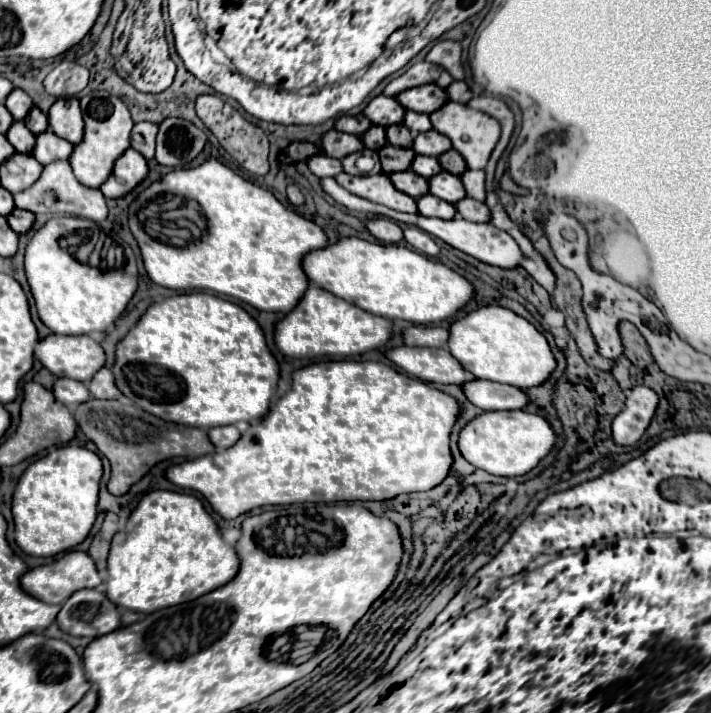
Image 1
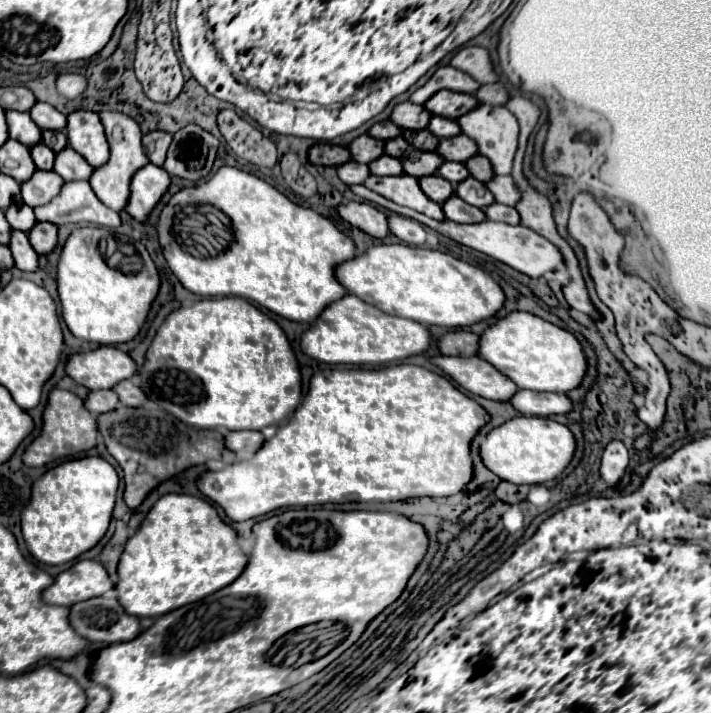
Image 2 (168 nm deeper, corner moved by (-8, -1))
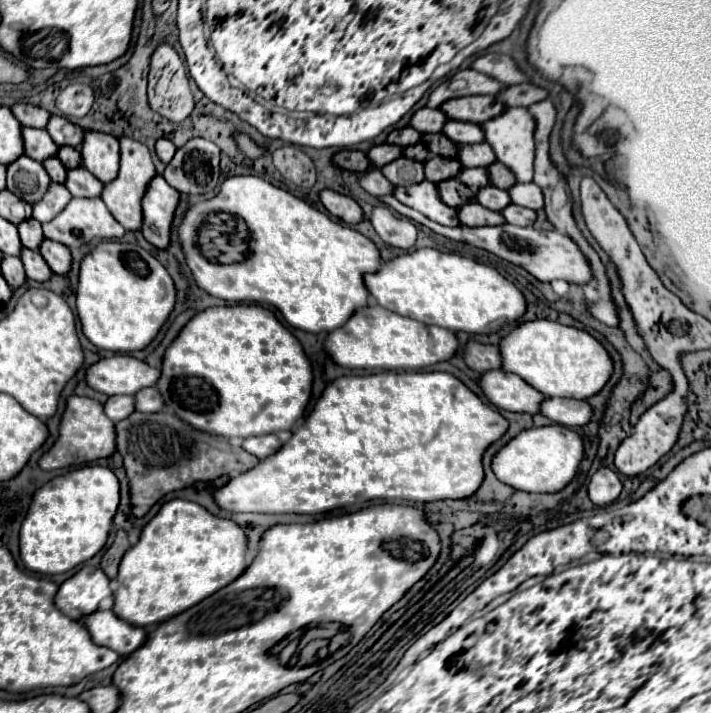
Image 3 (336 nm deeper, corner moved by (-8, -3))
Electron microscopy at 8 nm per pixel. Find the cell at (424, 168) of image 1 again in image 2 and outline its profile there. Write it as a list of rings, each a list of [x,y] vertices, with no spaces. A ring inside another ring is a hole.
[[[444,161],[440,167],[438,167],[438,171],[436,171],[440,177],[444,177],[446,181],[450,181],[450,183],[460,183],[462,179],[466,179],[470,173],[466,171],[466,167],[464,167],[464,163],[456,163],[456,161]]]

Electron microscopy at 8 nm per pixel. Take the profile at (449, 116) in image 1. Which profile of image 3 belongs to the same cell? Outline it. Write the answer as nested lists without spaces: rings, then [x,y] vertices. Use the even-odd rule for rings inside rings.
[[[522,107],[506,109],[506,113],[502,113],[496,119],[486,121],[482,127],[486,133],[486,143],[490,143],[494,147],[498,161],[504,163],[508,169],[512,169],[520,183],[532,181],[532,175],[534,175],[534,129],[536,129],[536,121],[534,121],[532,113]]]

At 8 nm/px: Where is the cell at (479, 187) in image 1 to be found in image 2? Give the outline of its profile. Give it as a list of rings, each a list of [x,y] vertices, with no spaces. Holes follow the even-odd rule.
[[[494,175],[490,181],[486,181],[486,187],[492,191],[494,201],[502,205],[514,205],[520,199],[518,189],[514,187],[514,181],[508,175]]]

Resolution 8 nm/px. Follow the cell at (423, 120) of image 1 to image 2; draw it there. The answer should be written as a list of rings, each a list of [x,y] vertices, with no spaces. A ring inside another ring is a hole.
[[[430,117],[430,123],[428,123],[428,131],[434,133],[438,139],[442,137],[454,137],[454,135],[460,135],[460,127],[456,121],[450,121],[446,117]]]

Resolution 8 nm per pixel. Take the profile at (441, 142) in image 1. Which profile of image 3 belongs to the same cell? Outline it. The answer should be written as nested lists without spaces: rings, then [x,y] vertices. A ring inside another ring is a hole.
[[[476,143],[460,147],[458,159],[464,167],[490,167],[496,161],[496,153],[488,143]]]

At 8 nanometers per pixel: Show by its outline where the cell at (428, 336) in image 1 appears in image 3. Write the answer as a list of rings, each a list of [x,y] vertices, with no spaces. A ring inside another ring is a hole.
[[[468,343],[464,361],[470,369],[478,373],[486,373],[490,369],[502,367],[502,357],[498,345],[480,345],[480,343]]]

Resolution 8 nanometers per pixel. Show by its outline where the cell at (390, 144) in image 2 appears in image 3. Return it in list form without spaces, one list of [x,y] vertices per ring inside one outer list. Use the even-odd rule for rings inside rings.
[[[418,143],[418,145],[406,147],[406,149],[404,149],[404,157],[408,157],[408,159],[414,159],[414,161],[420,161],[420,163],[424,163],[424,161],[426,161],[426,157],[428,157],[428,149],[426,149],[422,143]]]

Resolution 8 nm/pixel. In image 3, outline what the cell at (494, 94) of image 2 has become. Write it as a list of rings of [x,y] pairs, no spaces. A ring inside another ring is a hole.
[[[520,83],[504,89],[498,95],[506,107],[530,107],[542,99],[548,97],[548,91],[542,87],[536,87],[532,83]]]

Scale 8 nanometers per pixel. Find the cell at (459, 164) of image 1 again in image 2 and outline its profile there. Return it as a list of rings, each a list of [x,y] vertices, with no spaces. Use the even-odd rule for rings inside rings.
[[[474,155],[474,157],[470,157],[466,163],[466,169],[470,171],[470,175],[474,177],[474,179],[478,179],[478,181],[482,181],[482,183],[486,183],[494,173],[492,173],[492,165],[490,165],[490,161],[486,159],[486,157],[482,157],[482,155]]]

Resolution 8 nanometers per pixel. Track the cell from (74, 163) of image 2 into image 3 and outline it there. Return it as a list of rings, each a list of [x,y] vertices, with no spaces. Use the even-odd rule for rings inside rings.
[[[78,167],[68,171],[68,179],[66,179],[66,187],[74,197],[100,197],[104,185],[88,173],[88,169]]]

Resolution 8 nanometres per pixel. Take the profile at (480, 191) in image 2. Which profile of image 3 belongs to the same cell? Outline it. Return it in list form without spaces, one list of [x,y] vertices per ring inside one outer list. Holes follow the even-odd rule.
[[[488,185],[486,189],[480,189],[476,193],[476,201],[480,205],[484,205],[486,209],[492,209],[492,211],[502,211],[512,203],[508,191],[502,191],[502,189],[494,187],[494,185]]]

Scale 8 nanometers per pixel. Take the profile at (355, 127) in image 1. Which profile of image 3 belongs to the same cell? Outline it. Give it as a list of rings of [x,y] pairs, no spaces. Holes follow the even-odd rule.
[[[404,127],[404,129],[394,129],[388,135],[388,143],[400,145],[400,147],[410,147],[420,141],[420,133],[414,127]]]

